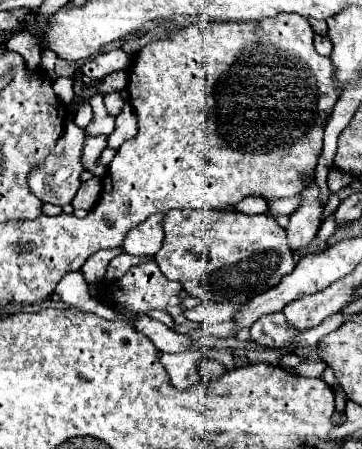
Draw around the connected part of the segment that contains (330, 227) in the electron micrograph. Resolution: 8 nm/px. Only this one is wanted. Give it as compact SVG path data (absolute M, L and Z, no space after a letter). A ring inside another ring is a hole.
M334 213L332 215L328 215L326 219L324 219L324 223L322 223L322 227L320 227L320 231L318 231L318 239L330 239L330 235L336 231L338 227L336 227L336 221L334 221Z

